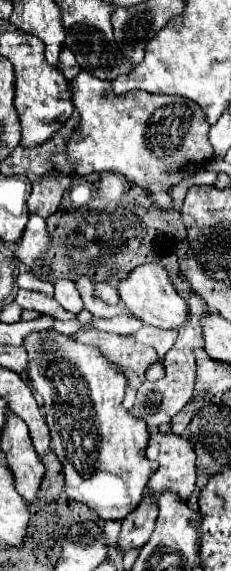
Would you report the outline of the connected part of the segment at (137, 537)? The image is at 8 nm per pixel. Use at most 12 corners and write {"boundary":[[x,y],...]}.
{"boundary":[[146,492],[122,520],[118,546],[142,548],[158,516],[156,498]]}

